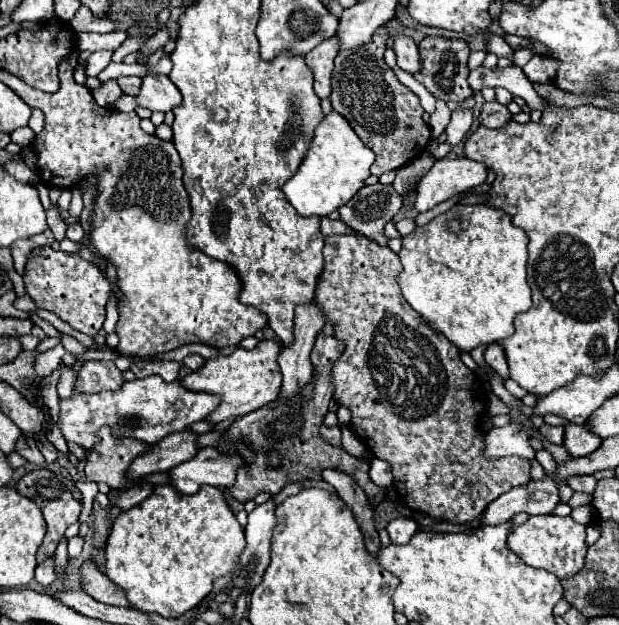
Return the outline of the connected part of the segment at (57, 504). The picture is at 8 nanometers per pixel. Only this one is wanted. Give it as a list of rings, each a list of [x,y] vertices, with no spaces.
[[[36,469],[32,473],[26,473],[18,483],[16,483],[16,491],[28,499],[32,499],[40,509],[42,509],[42,515],[48,523],[48,533],[44,537],[44,543],[40,545],[38,549],[38,563],[46,561],[48,557],[54,555],[64,531],[68,529],[68,525],[76,523],[78,521],[78,515],[80,515],[80,503],[72,497],[70,489],[48,469]]]

